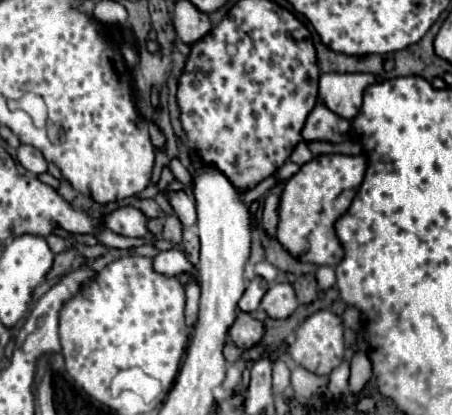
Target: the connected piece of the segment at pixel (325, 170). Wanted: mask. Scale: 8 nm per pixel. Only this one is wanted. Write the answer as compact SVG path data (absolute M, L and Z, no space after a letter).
M319 155L305 163L281 191L277 241L297 259L313 265L335 267L343 257L343 247L335 235L335 221L349 209L367 169L363 155Z

